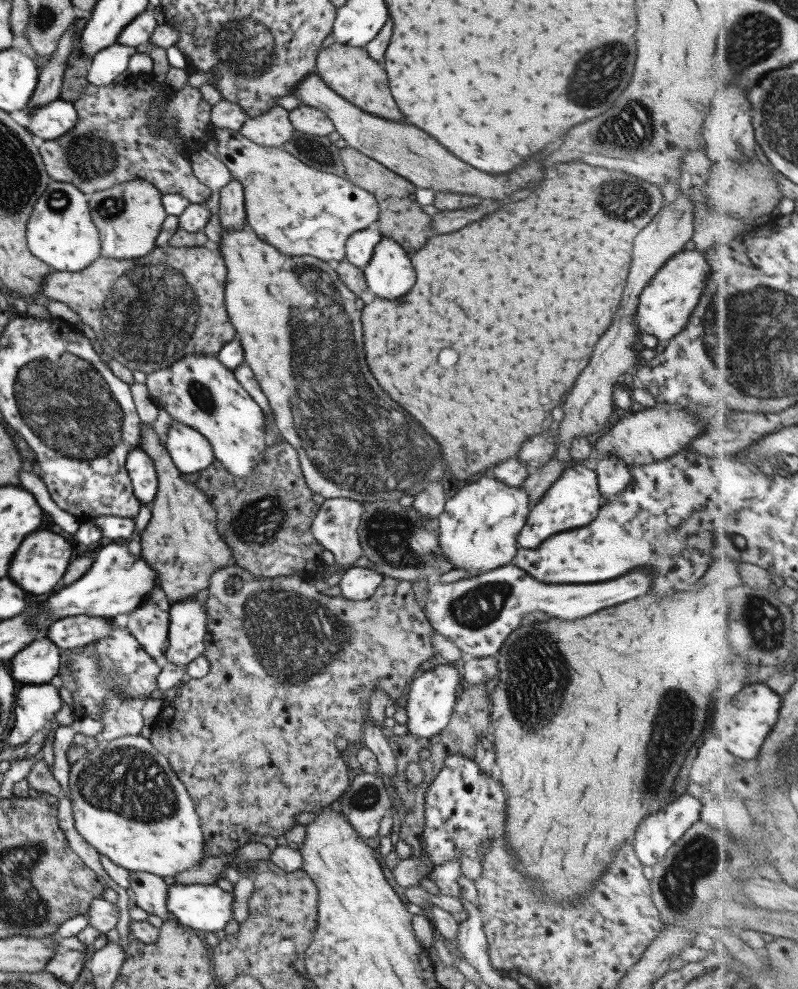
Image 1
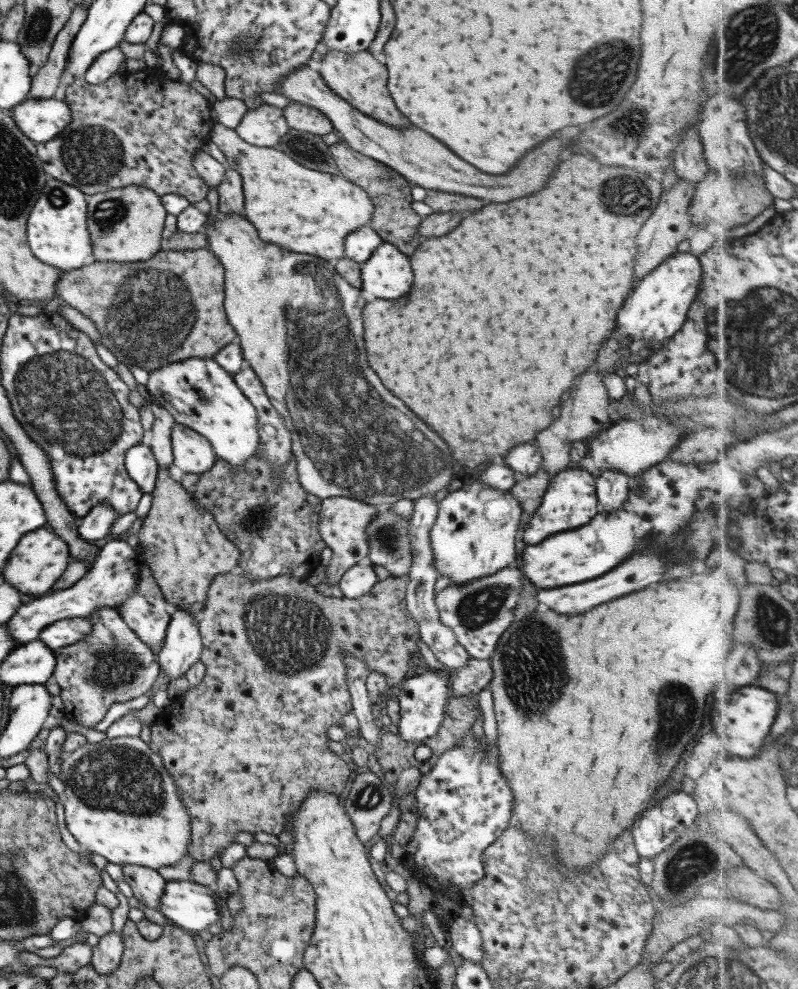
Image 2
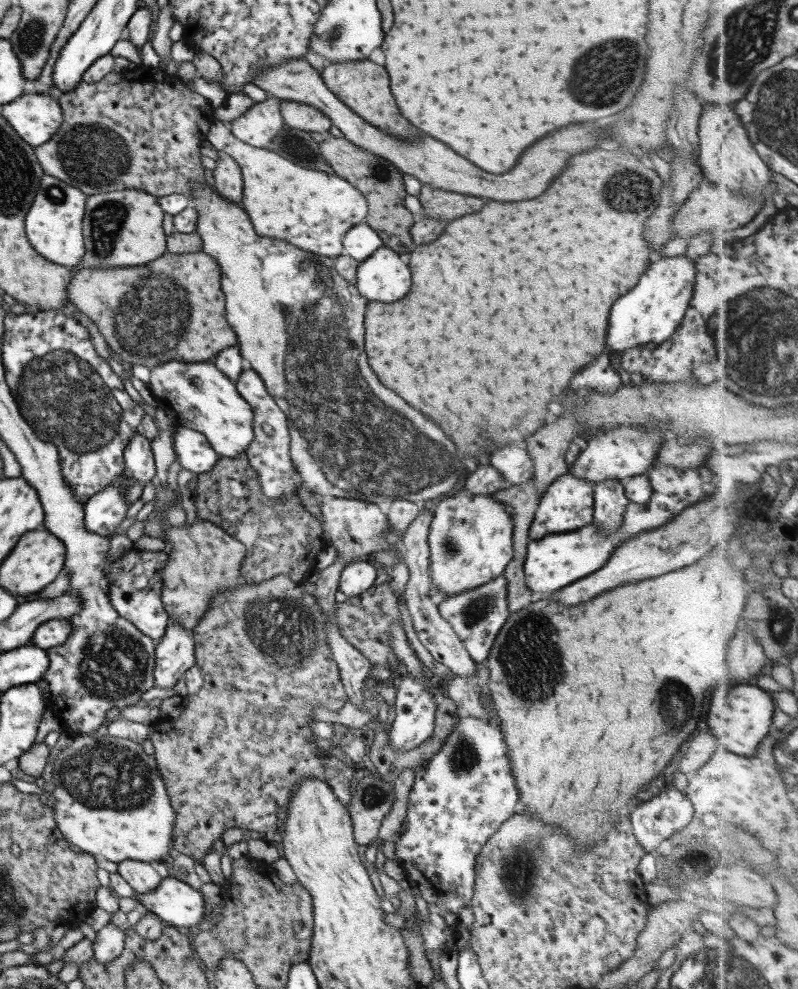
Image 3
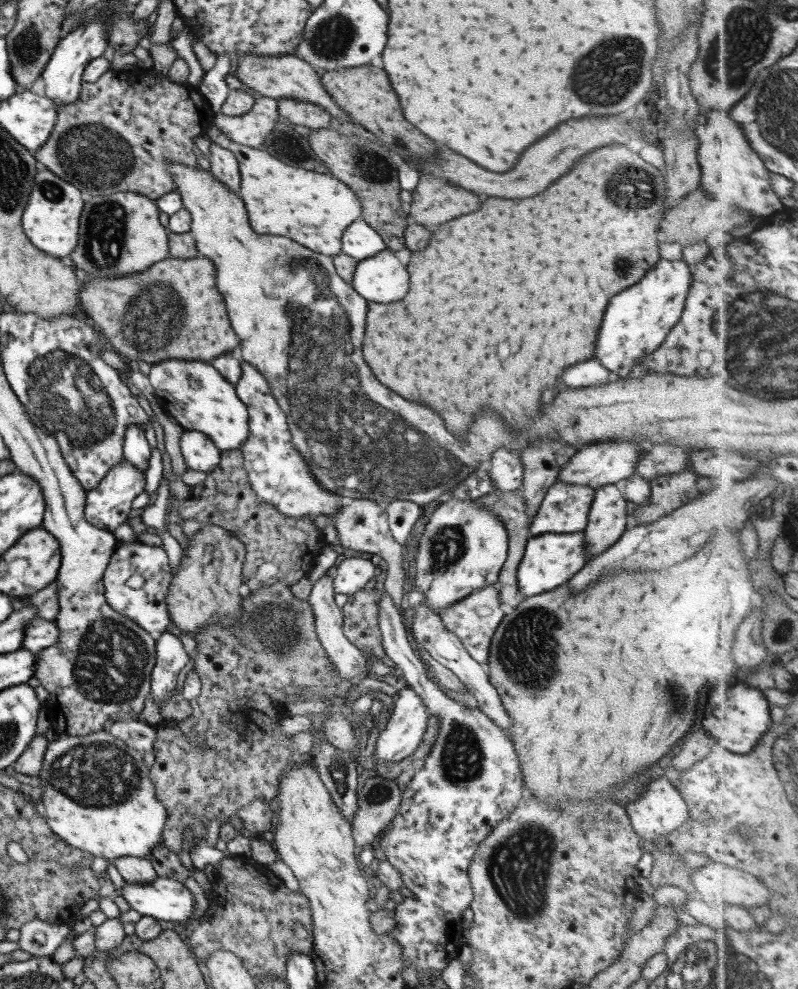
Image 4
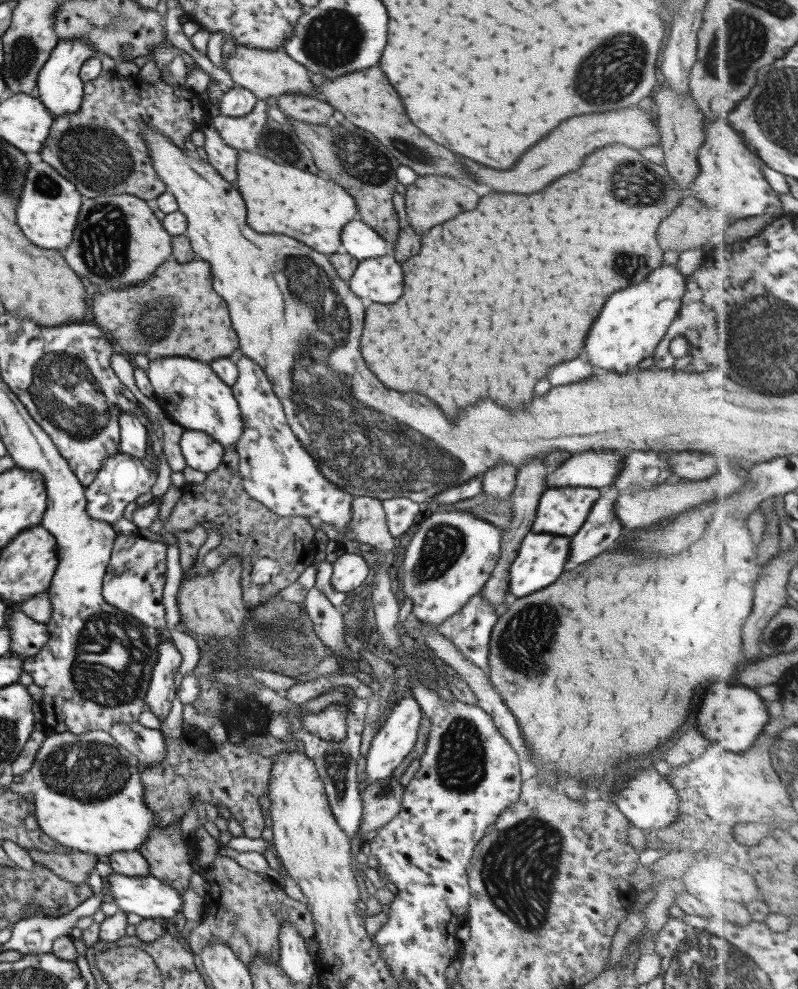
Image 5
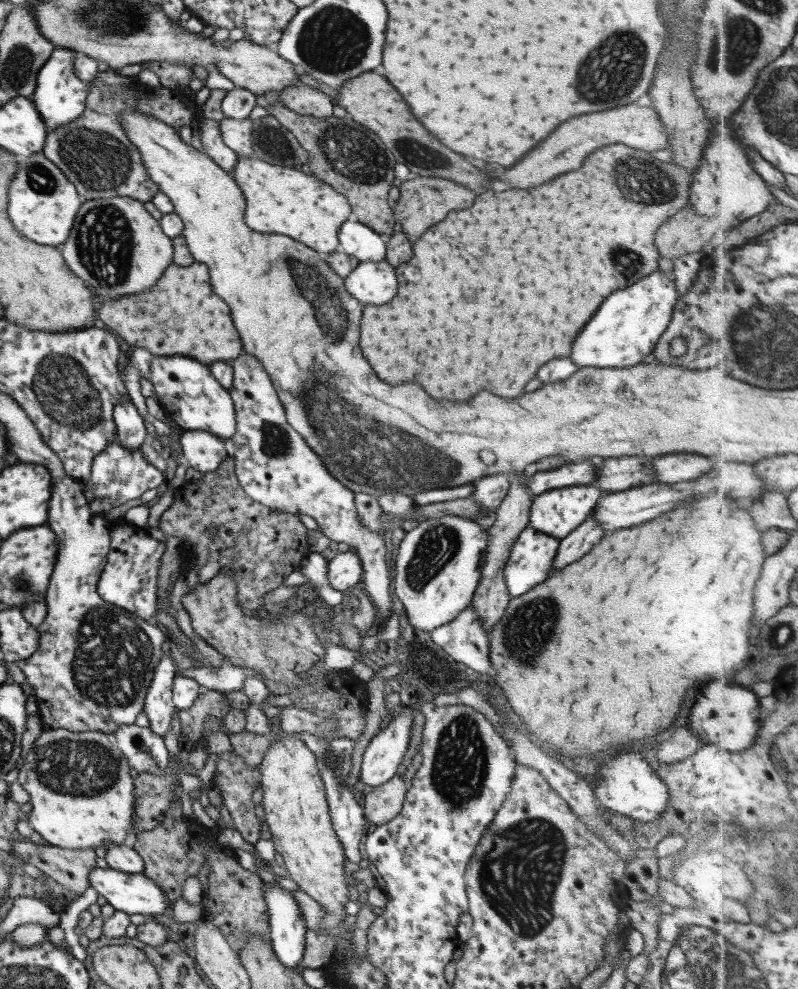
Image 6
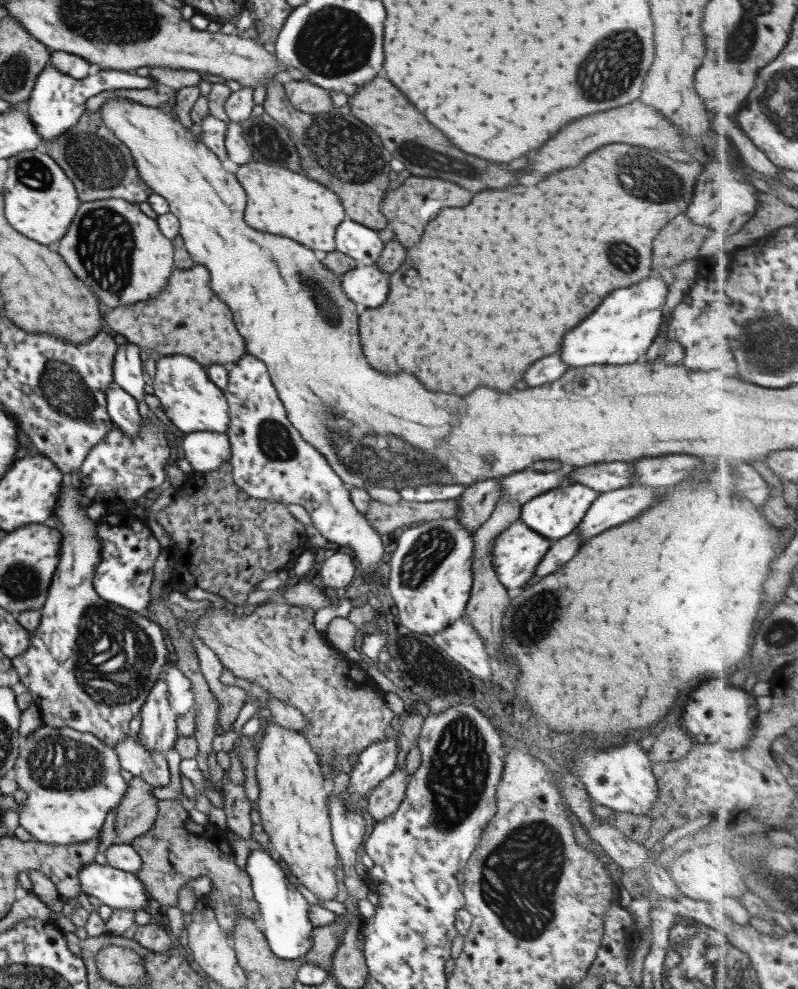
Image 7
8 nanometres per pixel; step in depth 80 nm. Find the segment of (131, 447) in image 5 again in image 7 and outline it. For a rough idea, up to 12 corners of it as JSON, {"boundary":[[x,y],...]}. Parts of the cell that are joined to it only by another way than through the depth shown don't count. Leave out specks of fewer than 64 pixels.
{"boundary":[[114,381],[106,400],[112,424],[140,436],[137,400]]}

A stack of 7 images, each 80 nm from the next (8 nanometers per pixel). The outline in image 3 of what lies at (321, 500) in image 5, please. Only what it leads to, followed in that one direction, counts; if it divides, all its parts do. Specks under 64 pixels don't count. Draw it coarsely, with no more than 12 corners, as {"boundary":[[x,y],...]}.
{"boundary":[[252,367],[235,385],[254,413],[245,455],[262,493],[298,491],[286,416]]}

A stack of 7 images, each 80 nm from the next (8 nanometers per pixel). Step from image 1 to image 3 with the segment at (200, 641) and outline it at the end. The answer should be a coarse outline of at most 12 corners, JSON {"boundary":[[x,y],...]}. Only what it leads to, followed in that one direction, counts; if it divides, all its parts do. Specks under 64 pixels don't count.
{"boundary":[[170,620],[155,645],[155,686],[195,665],[192,629]]}

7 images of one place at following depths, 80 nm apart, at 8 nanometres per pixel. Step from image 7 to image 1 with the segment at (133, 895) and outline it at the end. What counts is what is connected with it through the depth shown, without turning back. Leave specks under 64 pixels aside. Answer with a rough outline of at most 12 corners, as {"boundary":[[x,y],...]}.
{"boundary":[[217,884],[168,888],[168,913],[200,934],[224,930],[234,892]]}

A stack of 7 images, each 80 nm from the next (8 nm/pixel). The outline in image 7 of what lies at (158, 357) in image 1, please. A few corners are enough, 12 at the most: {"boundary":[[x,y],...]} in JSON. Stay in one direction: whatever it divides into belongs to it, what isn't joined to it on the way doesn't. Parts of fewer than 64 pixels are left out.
{"boundary":[[200,264],[164,292],[109,309],[108,326],[205,368],[244,354]]}

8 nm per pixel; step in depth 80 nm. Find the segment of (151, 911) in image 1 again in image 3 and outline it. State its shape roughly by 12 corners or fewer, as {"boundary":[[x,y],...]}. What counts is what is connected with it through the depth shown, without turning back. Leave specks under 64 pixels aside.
{"boundary":[[122,860],[117,872],[138,894],[163,879],[149,862]]}

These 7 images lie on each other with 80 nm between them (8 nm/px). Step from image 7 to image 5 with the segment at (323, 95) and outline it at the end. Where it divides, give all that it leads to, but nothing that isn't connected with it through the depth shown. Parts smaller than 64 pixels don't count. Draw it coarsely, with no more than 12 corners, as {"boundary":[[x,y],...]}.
{"boundary":[[286,93],[277,99],[288,118],[332,122],[335,108],[316,95]]}

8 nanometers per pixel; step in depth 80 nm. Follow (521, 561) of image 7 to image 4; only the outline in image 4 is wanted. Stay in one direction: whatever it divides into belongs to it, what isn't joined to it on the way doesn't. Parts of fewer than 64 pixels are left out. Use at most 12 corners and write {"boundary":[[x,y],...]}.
{"boundary":[[583,531],[530,535],[517,570],[526,597],[590,560]]}

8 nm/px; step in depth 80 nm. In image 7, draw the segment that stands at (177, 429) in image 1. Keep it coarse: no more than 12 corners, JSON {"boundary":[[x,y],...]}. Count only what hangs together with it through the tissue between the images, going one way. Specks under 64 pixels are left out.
{"boundary":[[227,434],[185,435],[182,450],[194,473],[231,459]]}

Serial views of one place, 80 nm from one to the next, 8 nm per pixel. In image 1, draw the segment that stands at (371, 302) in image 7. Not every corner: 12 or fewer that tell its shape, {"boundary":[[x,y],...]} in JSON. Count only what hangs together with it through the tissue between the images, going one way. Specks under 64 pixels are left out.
{"boundary":[[382,237],[363,268],[367,290],[388,300],[416,282],[410,258]]}

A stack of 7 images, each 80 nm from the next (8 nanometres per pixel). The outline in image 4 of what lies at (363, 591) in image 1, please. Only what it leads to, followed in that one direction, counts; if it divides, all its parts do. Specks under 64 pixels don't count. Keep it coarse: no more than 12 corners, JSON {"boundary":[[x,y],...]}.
{"boundary":[[364,558],[336,566],[333,587],[352,596],[374,578],[376,566]]}

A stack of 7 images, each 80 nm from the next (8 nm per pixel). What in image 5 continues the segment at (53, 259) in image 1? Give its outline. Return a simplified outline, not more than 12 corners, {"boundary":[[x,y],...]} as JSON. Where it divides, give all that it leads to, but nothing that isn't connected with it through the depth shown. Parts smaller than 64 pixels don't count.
{"boundary":[[40,153],[16,208],[28,240],[62,252],[84,198]]}

